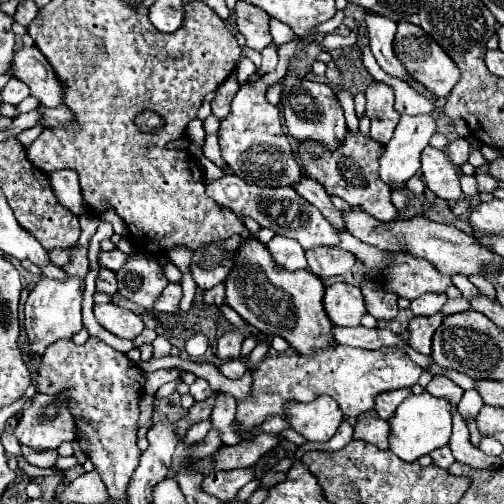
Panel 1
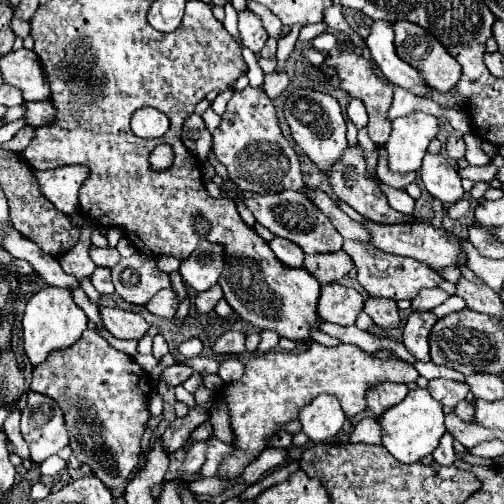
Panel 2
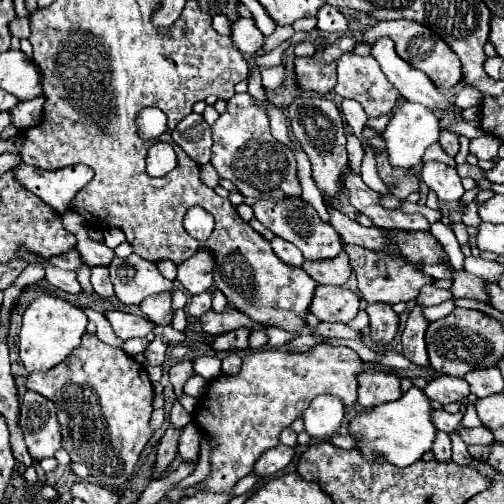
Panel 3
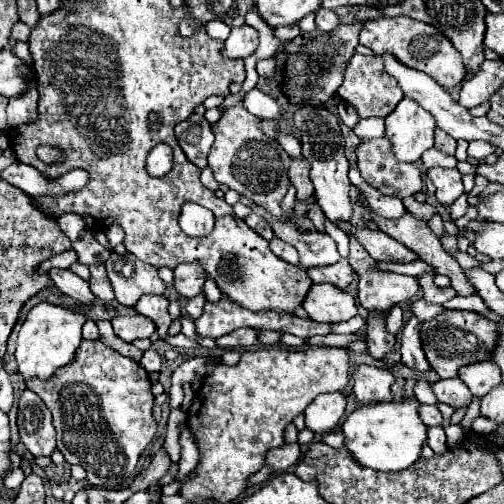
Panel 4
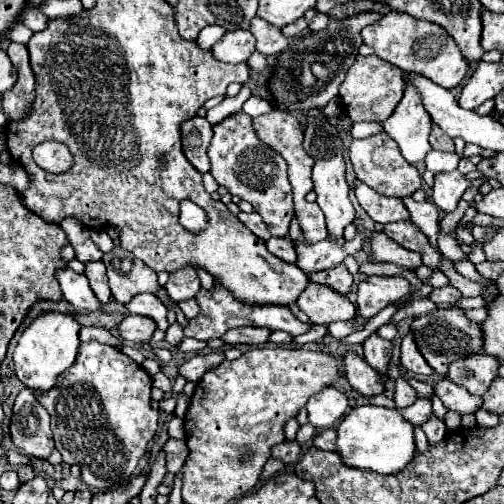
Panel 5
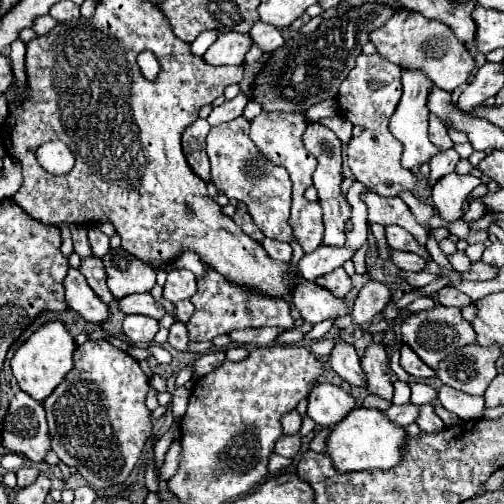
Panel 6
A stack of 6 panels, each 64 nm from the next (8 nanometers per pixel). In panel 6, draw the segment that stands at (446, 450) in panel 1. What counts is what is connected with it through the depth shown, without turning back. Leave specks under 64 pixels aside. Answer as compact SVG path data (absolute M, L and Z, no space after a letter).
M424 404L416 424L422 428L422 432L432 432L432 434L436 434L436 432L440 432L444 428L444 422L436 416L432 404Z

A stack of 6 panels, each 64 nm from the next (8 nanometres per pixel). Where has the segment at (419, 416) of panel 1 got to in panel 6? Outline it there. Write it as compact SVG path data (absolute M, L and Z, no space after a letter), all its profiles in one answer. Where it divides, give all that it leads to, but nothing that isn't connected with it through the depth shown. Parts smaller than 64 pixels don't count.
M354 408L340 424L332 428L328 438L328 454L332 456L338 472L360 472L360 470L392 470L404 460L406 450L406 428L394 424L382 410L376 408Z

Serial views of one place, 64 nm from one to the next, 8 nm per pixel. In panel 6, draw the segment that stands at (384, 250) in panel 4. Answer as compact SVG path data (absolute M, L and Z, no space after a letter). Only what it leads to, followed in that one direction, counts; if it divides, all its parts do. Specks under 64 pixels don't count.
M390 248L390 262L394 262L398 268L406 272L420 272L426 266L424 258L412 252L402 252L402 250L392 250L392 248Z

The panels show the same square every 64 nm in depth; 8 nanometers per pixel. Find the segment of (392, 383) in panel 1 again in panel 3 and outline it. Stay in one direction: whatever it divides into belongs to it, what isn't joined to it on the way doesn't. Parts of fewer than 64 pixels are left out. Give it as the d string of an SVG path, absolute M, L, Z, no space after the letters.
M318 344L308 352L290 352L264 348L248 352L242 362L242 370L236 376L218 376L208 382L208 390L198 398L194 410L194 420L202 432L212 436L218 446L212 450L212 472L210 476L184 494L192 496L200 490L204 492L230 492L232 486L252 472L252 464L258 456L278 444L278 436L296 418L302 416L304 408L318 394L338 396L346 408L358 408L358 376L366 370L398 374L396 368L380 368L364 362L348 346L328 346Z

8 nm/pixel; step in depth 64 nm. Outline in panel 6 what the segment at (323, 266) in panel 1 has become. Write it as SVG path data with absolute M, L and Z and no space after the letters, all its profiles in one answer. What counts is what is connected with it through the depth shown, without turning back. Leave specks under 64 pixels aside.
M340 266L340 268L336 268L334 272L316 278L316 284L322 286L322 288L326 288L326 290L330 290L330 292L332 292L334 296L338 296L338 298L344 298L344 296L348 294L348 290L352 288L352 278L350 278L350 276L346 274L346 270Z

